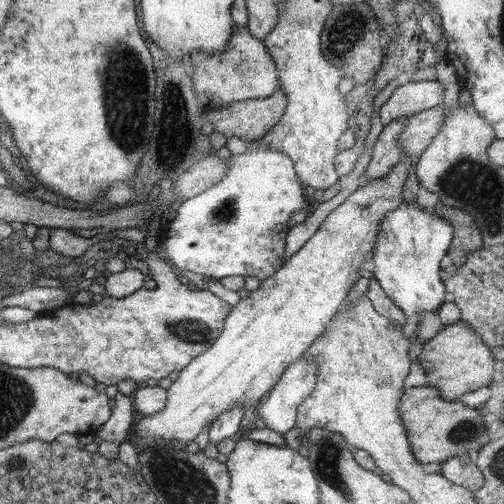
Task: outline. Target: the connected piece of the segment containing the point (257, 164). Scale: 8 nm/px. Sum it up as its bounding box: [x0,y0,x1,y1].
[158,148,310,280]

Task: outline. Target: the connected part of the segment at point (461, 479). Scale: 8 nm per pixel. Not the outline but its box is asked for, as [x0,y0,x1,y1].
[442,454,485,490]

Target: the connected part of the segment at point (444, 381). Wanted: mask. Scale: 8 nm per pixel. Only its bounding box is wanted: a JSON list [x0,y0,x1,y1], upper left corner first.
[421,320,496,401]

